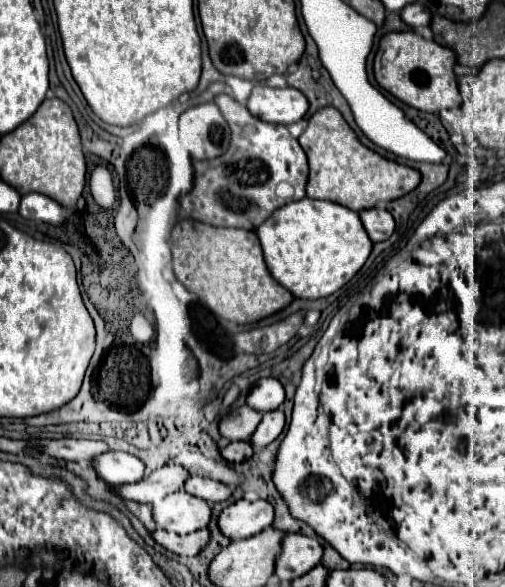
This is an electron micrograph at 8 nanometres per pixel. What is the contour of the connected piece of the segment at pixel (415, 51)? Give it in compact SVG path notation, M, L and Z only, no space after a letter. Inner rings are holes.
M388 32L380 38L374 56L374 78L400 102L422 112L438 112L442 108L456 108L462 104L458 80L452 70L454 64L454 52L434 40L424 40L414 32Z

